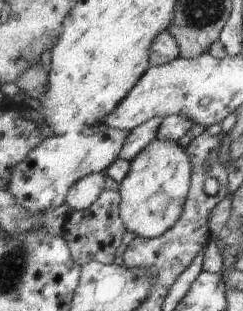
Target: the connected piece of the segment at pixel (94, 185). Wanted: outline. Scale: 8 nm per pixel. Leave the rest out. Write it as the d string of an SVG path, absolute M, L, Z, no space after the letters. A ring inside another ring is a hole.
M92 173L80 178L70 189L65 197L65 204L74 210L87 210L105 188L105 174Z

